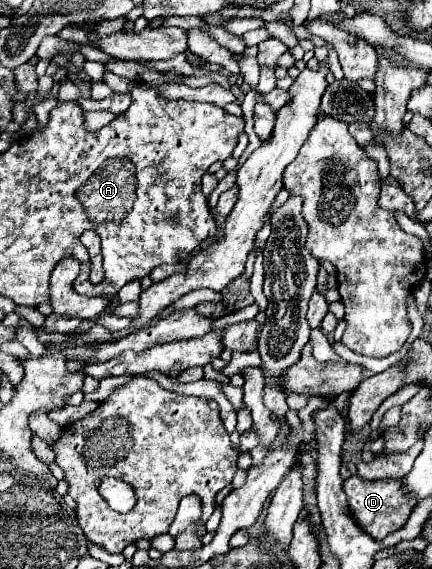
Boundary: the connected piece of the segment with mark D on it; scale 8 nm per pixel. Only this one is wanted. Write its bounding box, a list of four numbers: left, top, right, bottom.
[344,475,416,541]

